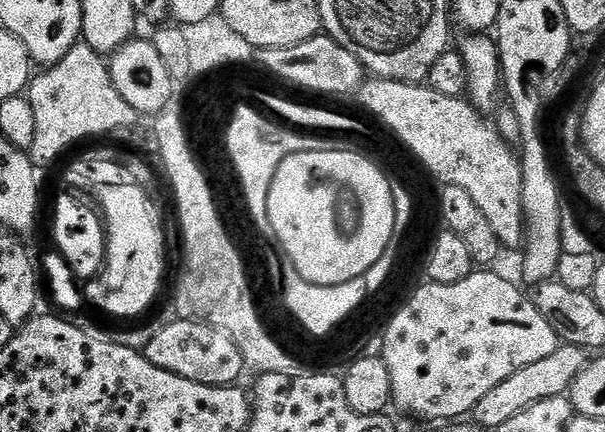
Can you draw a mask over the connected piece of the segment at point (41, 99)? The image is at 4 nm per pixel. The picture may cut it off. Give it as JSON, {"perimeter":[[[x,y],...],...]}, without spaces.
{"perimeter":[[[79,42],[67,50],[58,64],[48,65],[32,77],[27,89],[31,110],[35,110],[35,142],[31,149],[34,164],[44,166],[57,160],[72,144],[88,136],[101,136],[116,128],[129,130],[138,123],[139,113],[115,90],[106,57]]]}

